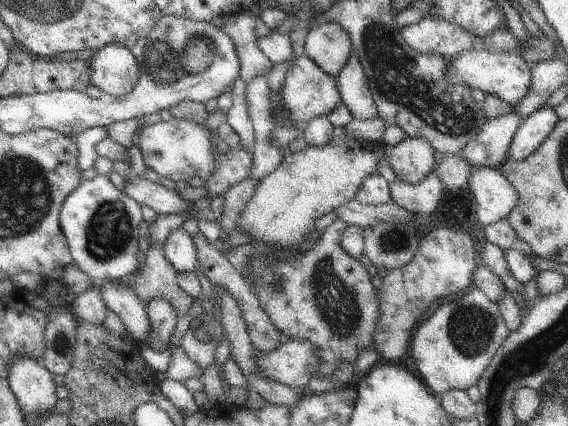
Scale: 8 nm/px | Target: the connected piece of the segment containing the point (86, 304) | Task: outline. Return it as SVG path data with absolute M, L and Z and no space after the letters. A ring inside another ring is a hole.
M92 287L81 294L71 296L70 307L81 321L100 326L109 309L106 307L99 287Z

